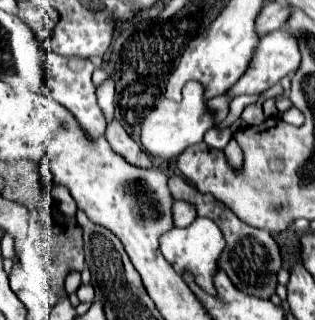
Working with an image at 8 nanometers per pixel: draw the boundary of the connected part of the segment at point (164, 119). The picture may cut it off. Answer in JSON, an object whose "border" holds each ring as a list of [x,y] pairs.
{"border":[[[188,82],[182,90],[180,102],[162,98],[146,116],[146,120],[142,122],[142,148],[152,156],[174,158],[188,146],[200,144],[204,140],[204,134],[214,126],[216,118],[214,112],[208,108],[208,100],[204,98],[204,86],[200,86],[200,82]]]}

